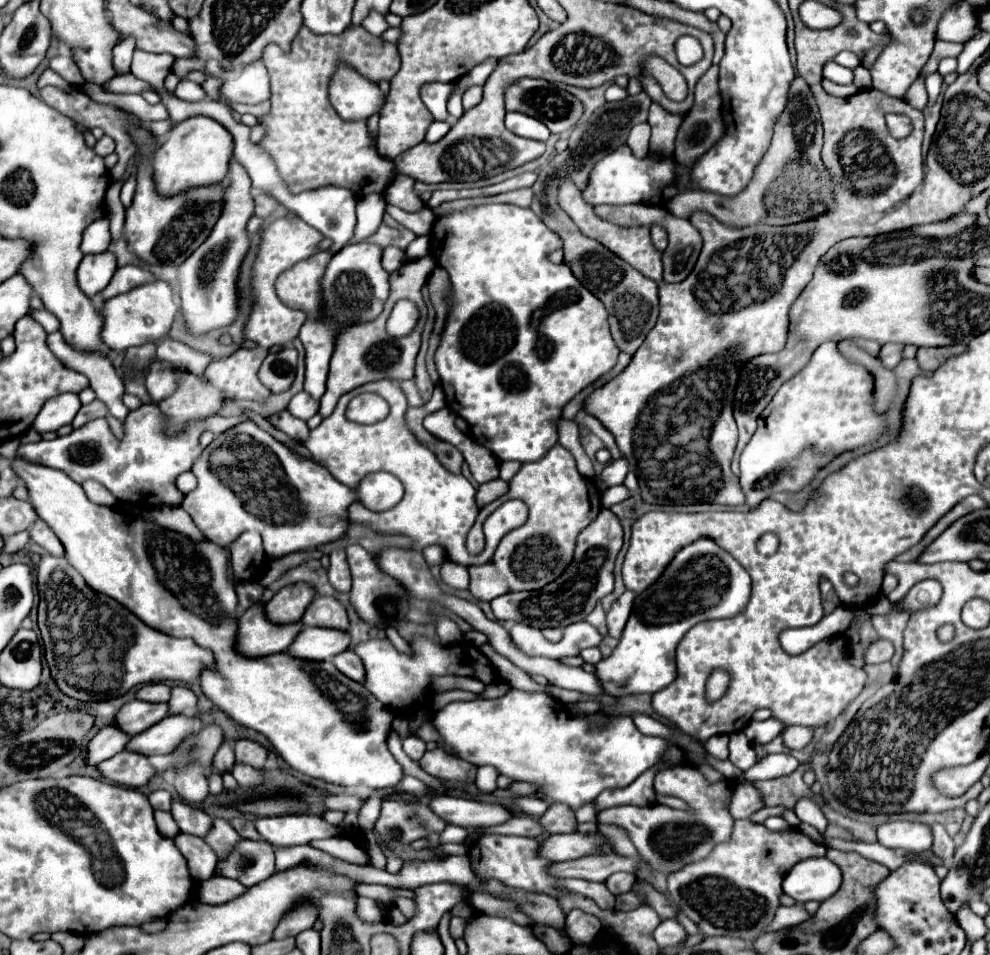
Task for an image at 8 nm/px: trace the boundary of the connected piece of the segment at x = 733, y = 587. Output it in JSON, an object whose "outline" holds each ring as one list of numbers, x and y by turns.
{"outline":[[700,538,682,548,664,574,634,600,632,614,612,654,596,664,596,678,608,696,658,692,674,680,674,656,682,636,698,622,732,618,750,602,752,582,748,572,710,538]]}

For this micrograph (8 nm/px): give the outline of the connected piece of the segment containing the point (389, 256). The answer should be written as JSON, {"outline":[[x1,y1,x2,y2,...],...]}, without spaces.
{"outline":[[388,246,388,248,384,248,384,252,382,252,382,266,384,266,386,272,396,272,396,270,402,266,404,258,406,258,406,256,404,256,402,250]]}

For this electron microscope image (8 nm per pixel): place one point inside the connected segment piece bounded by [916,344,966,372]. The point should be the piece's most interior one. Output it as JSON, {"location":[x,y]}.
{"location":[928,359]}

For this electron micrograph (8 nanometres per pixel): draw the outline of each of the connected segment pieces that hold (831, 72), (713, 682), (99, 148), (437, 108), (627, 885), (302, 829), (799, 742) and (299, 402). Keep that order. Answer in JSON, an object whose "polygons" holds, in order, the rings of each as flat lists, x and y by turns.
{"polygons":[[[826,62,824,66,824,78,836,82,836,84,852,84,852,70,850,68,844,68,836,62]],[[716,670,706,684,706,696,708,696,708,700,720,698,720,696,726,692,728,680,730,680,730,678,728,678,728,674,726,674,724,670]],[[102,136,102,138,98,140,98,144,94,146,94,152,96,152,98,156,108,156,108,154,112,154,112,152,114,152,114,140,112,140,110,136]],[[426,82,420,88,422,102,426,104,426,108,432,112,432,116,436,120,446,120,448,118,446,100,448,100,452,88,454,88,454,84,438,84,438,82]],[[618,872,618,874,612,874,604,884,608,886,608,890,612,892,612,894,624,894,624,892,628,892,630,888,632,888,632,884,634,884,634,876,628,876,628,874,624,874,624,872]],[[286,814,286,816,268,816,256,820,256,830,262,840,274,846,296,846,310,844,318,838,332,838,338,834,338,828,326,824,314,814]],[[789,726,783,734,784,744,790,749,801,749,811,742,813,731,809,727]],[[300,392,300,394,296,394,296,396,290,400,288,412,290,412,292,416,296,416,296,418,300,418,300,420,306,422,306,420,310,420,310,418,318,412,318,402,312,400,306,392]]]}

